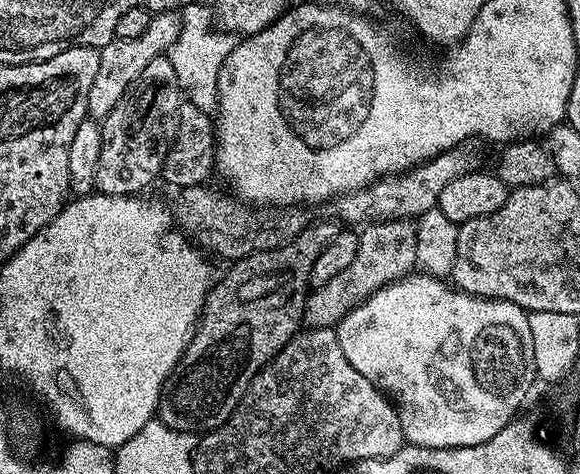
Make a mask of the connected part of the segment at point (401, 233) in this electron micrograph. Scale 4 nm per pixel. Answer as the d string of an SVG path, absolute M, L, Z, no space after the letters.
M385 220L379 224L365 225L358 232L356 258L336 278L317 285L307 295L303 321L312 328L334 328L356 306L363 304L368 297L376 294L393 280L402 280L416 268L416 230L412 220Z

